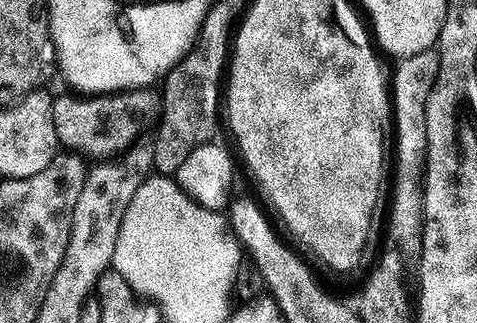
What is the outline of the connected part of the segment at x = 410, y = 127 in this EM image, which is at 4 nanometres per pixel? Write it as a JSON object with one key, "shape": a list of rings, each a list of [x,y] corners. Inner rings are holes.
{"shape":[[[432,48],[417,52],[417,56],[398,59],[395,65],[395,79],[389,82],[389,98],[393,103],[393,126],[395,122],[395,187],[391,190],[391,211],[387,214],[387,238],[400,255],[418,255],[423,249],[423,195],[427,165],[427,129],[425,128],[425,108],[429,92],[439,75],[439,51]]]}

